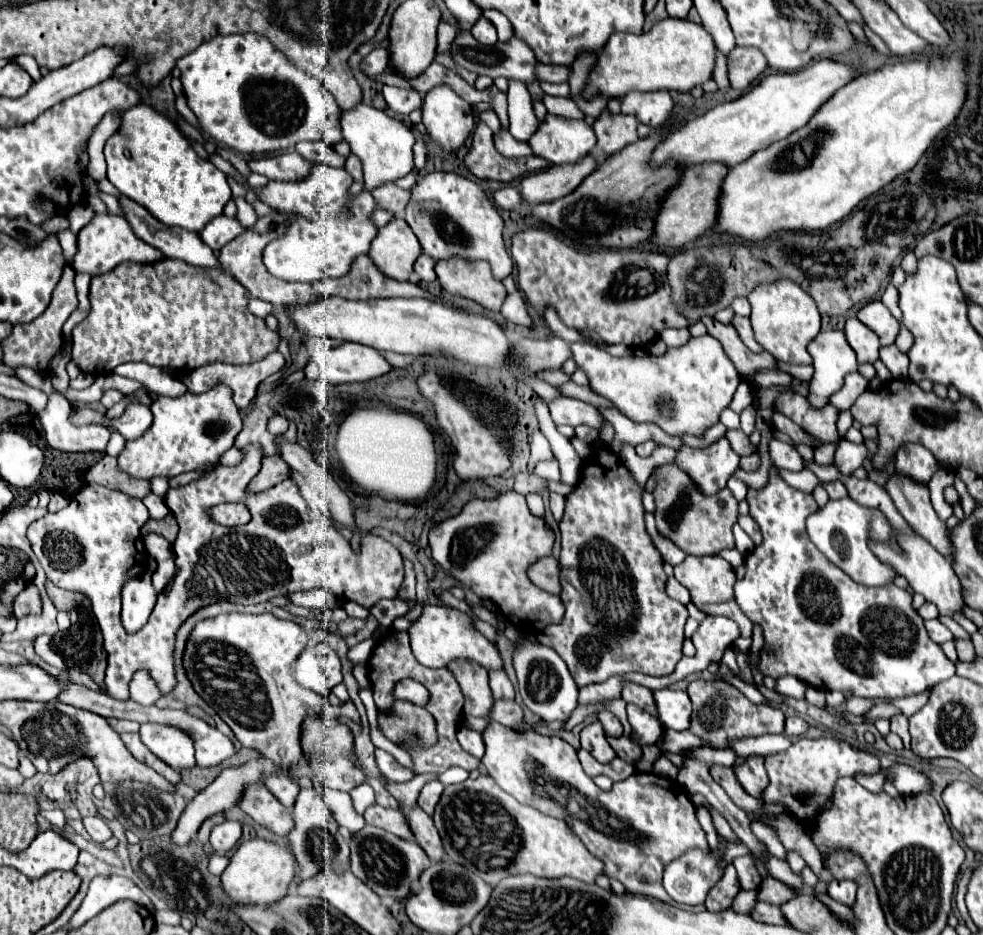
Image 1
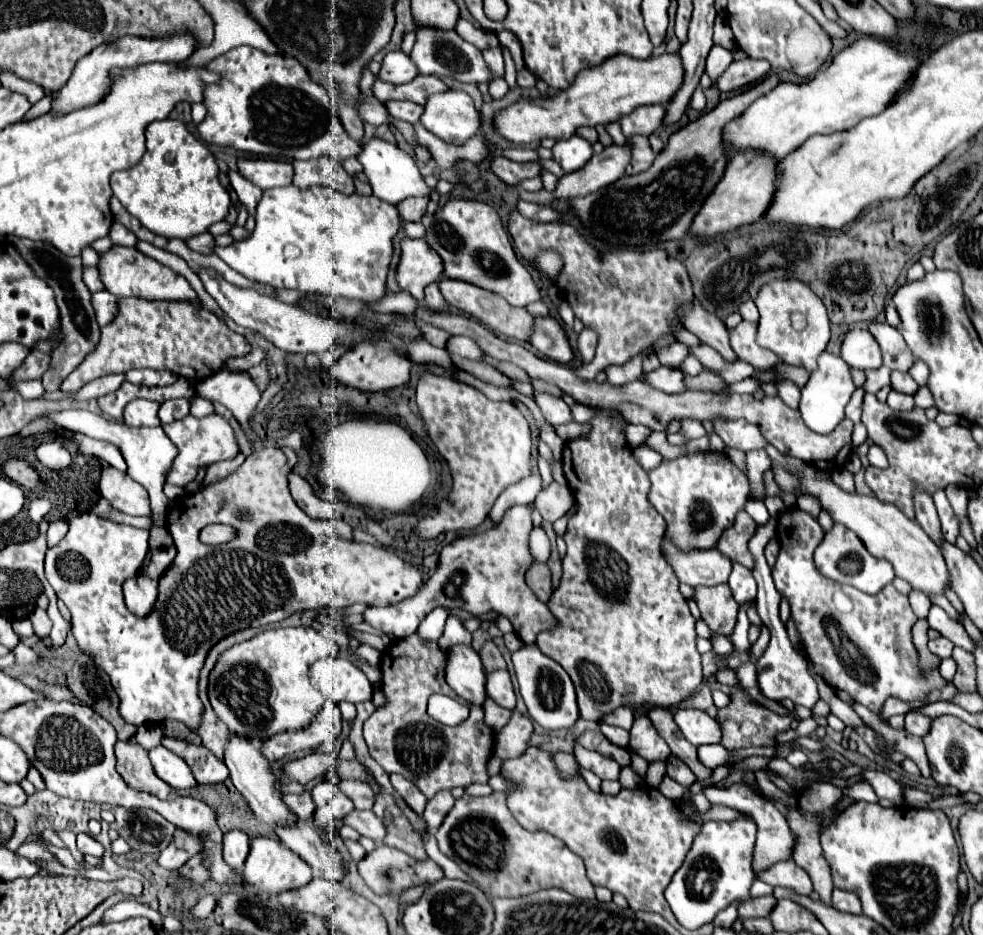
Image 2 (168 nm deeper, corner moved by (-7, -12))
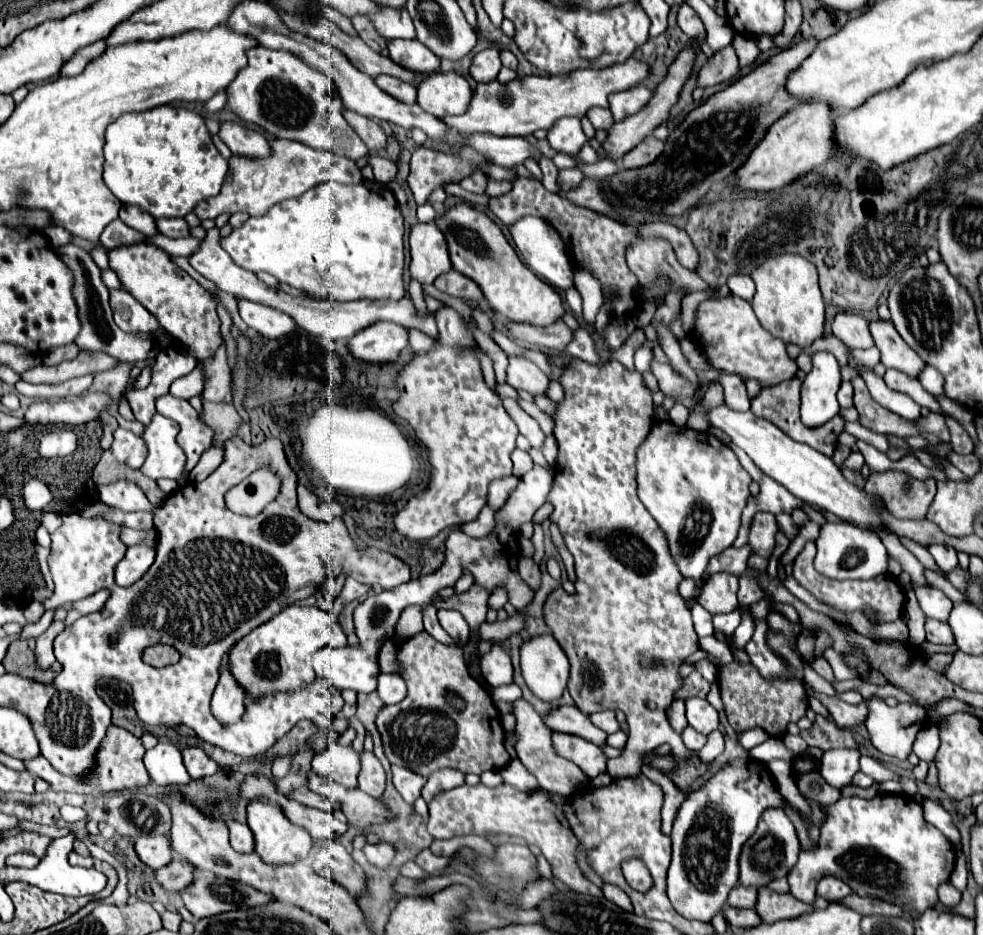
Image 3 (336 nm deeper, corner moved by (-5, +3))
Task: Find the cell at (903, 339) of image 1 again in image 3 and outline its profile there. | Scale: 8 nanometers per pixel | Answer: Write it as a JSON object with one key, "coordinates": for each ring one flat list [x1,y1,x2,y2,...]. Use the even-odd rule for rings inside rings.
{"coordinates":[[931,365,925,367,925,373,921,373,919,381,921,381,921,385,923,385,931,395,935,395,935,397,945,397,945,389,943,389,943,383,945,383,945,381,943,381,941,373,939,373,937,369,933,369]]}

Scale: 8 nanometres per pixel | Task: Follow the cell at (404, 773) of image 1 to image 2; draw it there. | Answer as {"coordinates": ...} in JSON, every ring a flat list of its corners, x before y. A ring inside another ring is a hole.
{"coordinates":[[391,774,391,784,415,812,423,812,423,808,427,804,427,798,411,780,407,780,399,774]]}

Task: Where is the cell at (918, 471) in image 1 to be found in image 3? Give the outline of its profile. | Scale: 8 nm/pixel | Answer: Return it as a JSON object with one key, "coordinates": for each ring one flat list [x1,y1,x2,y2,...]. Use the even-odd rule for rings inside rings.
{"coordinates":[[929,545,927,549,929,549,929,553,933,555,937,567,943,573,949,575,953,569,957,569,959,561,957,561,957,551,953,547,949,547,949,545]]}

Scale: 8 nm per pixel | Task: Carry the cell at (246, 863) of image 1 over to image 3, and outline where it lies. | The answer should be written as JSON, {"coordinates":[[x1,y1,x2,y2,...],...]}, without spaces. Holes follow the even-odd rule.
{"coordinates":[[259,799,251,801,247,805,247,825,255,835,255,851,257,851,257,855,263,857,265,863,275,863,275,865,295,863,295,861,305,859,313,847,313,839,307,833,307,829,289,821,285,811,275,803,259,801]]}

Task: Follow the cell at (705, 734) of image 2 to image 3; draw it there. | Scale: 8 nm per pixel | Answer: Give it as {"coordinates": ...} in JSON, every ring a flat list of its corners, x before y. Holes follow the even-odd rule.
{"coordinates":[[689,697,685,701,687,705,687,719,693,729,697,729,703,735,709,735,719,727,719,713,713,705,709,705,707,699,701,697]]}

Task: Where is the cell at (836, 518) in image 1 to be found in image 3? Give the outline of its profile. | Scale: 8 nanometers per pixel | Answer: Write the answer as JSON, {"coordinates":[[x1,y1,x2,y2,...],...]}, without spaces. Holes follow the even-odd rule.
{"coordinates":[[825,523,815,543,815,569,829,579,873,579,887,571,887,549,873,531,863,531,849,523]]}

